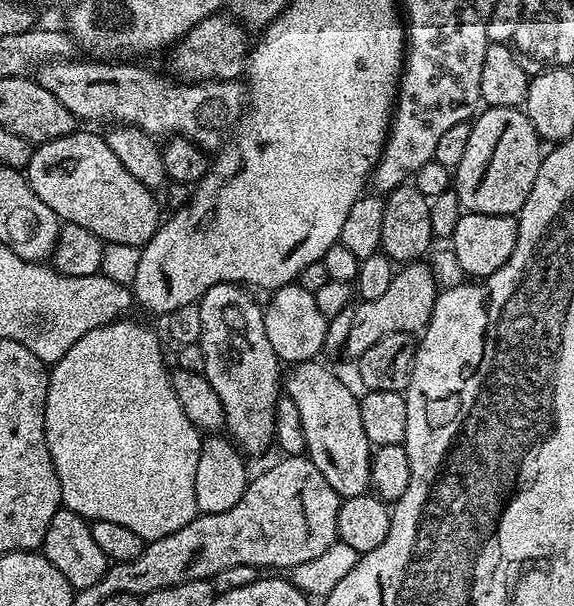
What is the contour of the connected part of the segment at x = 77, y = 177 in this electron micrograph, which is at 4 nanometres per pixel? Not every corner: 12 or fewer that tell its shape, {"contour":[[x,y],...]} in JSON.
{"contour":[[102,135],[38,145],[25,175],[60,221],[142,249],[156,193]]}

